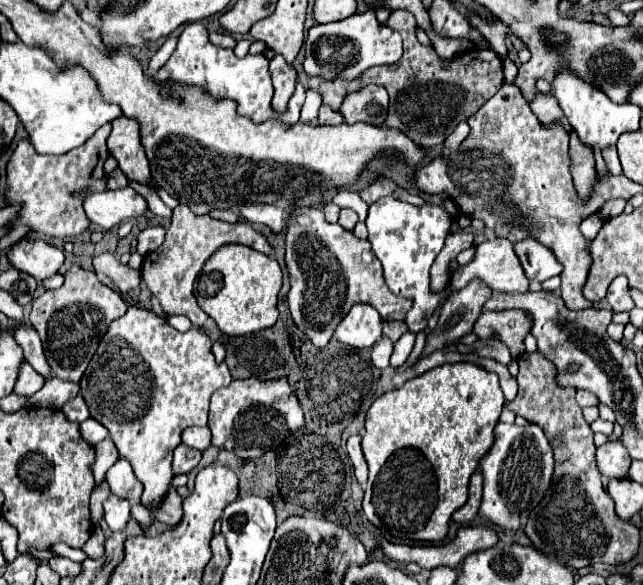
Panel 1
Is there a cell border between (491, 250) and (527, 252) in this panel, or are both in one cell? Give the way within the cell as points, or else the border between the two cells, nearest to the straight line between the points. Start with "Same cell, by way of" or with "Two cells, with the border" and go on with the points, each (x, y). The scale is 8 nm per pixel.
Two cells, with the border (513, 244), (514, 251), (516, 252), (516, 255), (518, 256), (518, 259), (520, 260), (520, 263), (522, 264), (526, 277), (528, 277), (529, 281)

